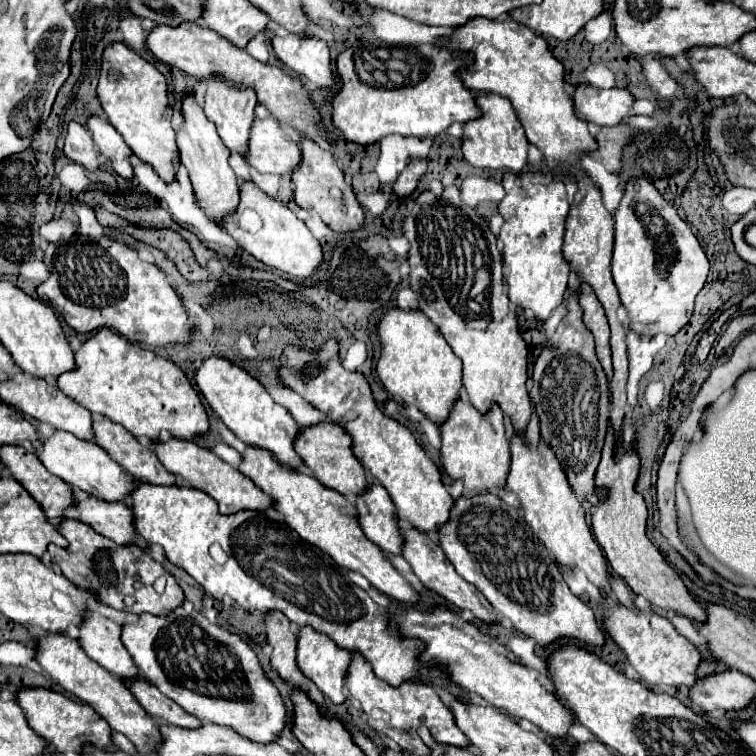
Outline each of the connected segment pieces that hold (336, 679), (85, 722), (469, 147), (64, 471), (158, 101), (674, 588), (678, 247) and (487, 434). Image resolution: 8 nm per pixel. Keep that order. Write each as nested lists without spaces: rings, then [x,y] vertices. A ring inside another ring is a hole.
[[[300,627],[298,629],[298,641],[296,641],[296,663],[298,669],[328,697],[332,703],[344,703],[346,695],[342,695],[344,689],[344,673],[350,661],[350,653],[338,645],[330,637],[324,637],[322,633],[316,633],[312,627]]]
[[[20,687],[16,693],[16,703],[22,707],[28,725],[48,741],[48,745],[60,753],[76,751],[80,753],[82,743],[92,743],[100,749],[110,747],[110,725],[86,703],[72,701],[70,697],[44,687]]]
[[[478,93],[476,105],[480,105],[480,117],[464,123],[462,133],[462,153],[464,159],[482,169],[506,169],[512,173],[520,173],[526,165],[528,157],[528,139],[524,129],[506,97],[492,95],[492,93]]]
[[[56,429],[50,437],[40,441],[36,455],[42,461],[42,465],[50,473],[60,477],[64,483],[78,487],[106,501],[124,501],[124,493],[128,493],[128,485],[132,485],[134,481],[134,477],[126,473],[116,461],[112,461],[110,455],[102,447],[96,447],[94,441],[82,441],[74,437],[72,433],[66,433],[60,429]]]
[[[110,43],[102,53],[98,99],[108,115],[108,121],[118,129],[128,147],[146,163],[150,163],[164,181],[172,181],[176,169],[172,165],[178,153],[174,143],[174,129],[166,115],[168,85],[164,75],[136,51],[124,43]]]
[[[608,425],[608,433],[602,447],[602,459],[594,475],[596,489],[606,491],[606,497],[598,501],[592,511],[594,537],[602,547],[604,557],[610,563],[612,571],[620,575],[632,587],[634,593],[646,597],[662,611],[674,611],[690,619],[704,621],[706,619],[704,609],[694,601],[694,597],[684,587],[680,575],[668,565],[668,561],[662,557],[662,553],[646,535],[648,511],[646,511],[644,497],[636,491],[638,469],[640,469],[640,457],[634,445],[626,447],[622,443],[622,437],[616,437],[612,425]]]
[[[630,179],[624,197],[614,213],[616,241],[612,257],[612,277],[620,301],[628,311],[630,329],[640,335],[678,333],[692,315],[694,297],[704,287],[708,259],[672,205],[646,179]]]
[[[464,399],[454,401],[448,419],[440,425],[440,437],[440,459],[444,471],[452,479],[462,479],[464,487],[474,493],[484,493],[492,487],[504,487],[510,465],[510,445],[506,445],[504,413],[498,403],[492,403],[492,409],[482,413]]]

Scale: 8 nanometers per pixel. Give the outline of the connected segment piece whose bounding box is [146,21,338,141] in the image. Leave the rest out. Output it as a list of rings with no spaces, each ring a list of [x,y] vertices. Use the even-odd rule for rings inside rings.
[[[182,21],[178,27],[172,27],[166,23],[156,23],[154,29],[150,29],[146,43],[156,59],[160,59],[162,63],[168,63],[172,67],[178,67],[192,77],[208,77],[212,73],[218,73],[232,83],[242,83],[242,85],[254,87],[258,93],[258,101],[264,103],[278,121],[286,123],[298,135],[304,135],[310,139],[328,139],[328,141],[338,139],[336,133],[322,131],[322,127],[318,125],[320,115],[314,109],[304,85],[298,79],[288,77],[282,69],[278,69],[274,65],[264,65],[264,63],[252,59],[246,51],[228,43],[224,37],[220,37],[212,29],[204,29],[194,21]]]

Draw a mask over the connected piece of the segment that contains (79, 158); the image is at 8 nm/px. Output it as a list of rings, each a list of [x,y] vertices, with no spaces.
[[[72,119],[68,123],[68,135],[64,141],[64,155],[90,171],[96,171],[100,167],[98,149],[94,145],[94,141],[92,141],[90,133],[86,131],[86,127],[82,127],[82,123],[78,123],[76,119]]]

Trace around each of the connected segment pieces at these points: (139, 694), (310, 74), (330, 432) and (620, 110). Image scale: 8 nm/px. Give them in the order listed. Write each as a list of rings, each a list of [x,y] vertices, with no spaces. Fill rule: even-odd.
[[[132,679],[126,681],[130,693],[136,697],[136,701],[152,715],[162,719],[164,723],[170,725],[180,725],[180,727],[196,727],[200,725],[200,721],[188,713],[184,713],[184,709],[180,709],[172,699],[164,697],[156,687],[152,687],[146,679]]]
[[[276,35],[272,39],[272,47],[276,57],[290,67],[292,71],[300,73],[308,79],[310,85],[316,87],[330,87],[334,85],[334,75],[330,67],[330,49],[326,41],[310,35]]]
[[[316,423],[304,427],[294,439],[294,449],[302,457],[310,473],[326,487],[332,487],[342,495],[356,495],[360,493],[360,489],[364,489],[366,471],[350,451],[350,437],[336,423]]]
[[[576,85],[574,87],[574,109],[580,119],[594,125],[618,125],[626,115],[632,115],[634,97],[626,89],[594,89],[590,85]]]

